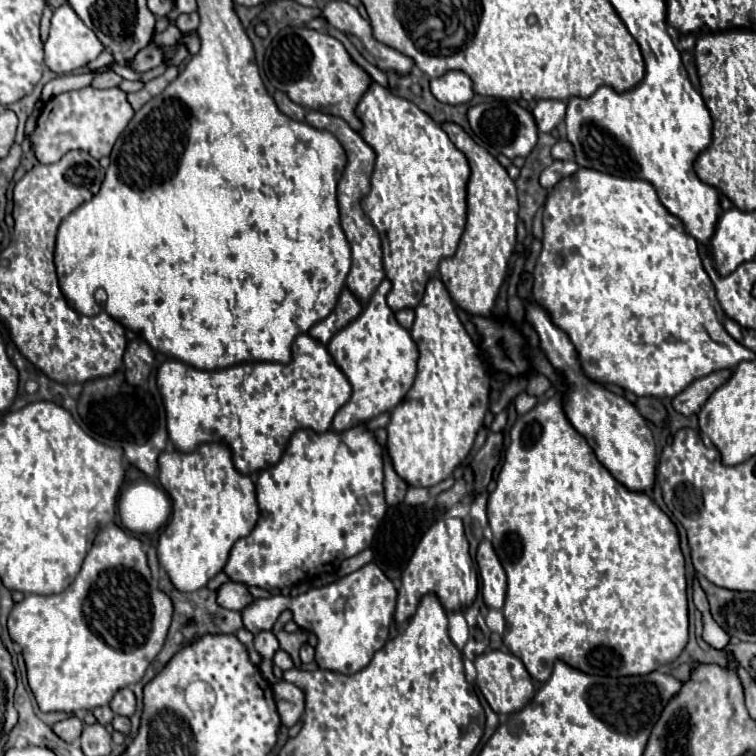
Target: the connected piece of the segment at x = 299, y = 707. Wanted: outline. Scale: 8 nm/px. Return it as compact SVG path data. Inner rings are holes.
M274 683L274 699L282 725L292 727L304 713L304 693L294 683Z

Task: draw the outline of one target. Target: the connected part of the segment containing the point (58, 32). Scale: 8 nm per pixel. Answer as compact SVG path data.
M62 5L58 9L54 9L52 15L52 25L50 25L50 35L48 41L44 43L44 53L46 53L46 65L50 71L58 73L58 75L66 75L72 73L80 67L86 67L90 61L94 61L100 53L104 51L104 45L100 43L100 39L94 35L92 29L88 29L82 19L74 13L74 9L70 5Z

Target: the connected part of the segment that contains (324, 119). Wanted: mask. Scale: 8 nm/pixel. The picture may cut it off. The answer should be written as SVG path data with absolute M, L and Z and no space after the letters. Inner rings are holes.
M306 111L306 123L316 127L316 129L326 129L330 133L336 135L336 139L342 143L346 155L348 155L348 165L338 181L338 207L340 207L340 223L342 229L346 233L346 239L352 247L352 271L348 273L346 285L348 289L362 301L366 303L372 293L376 291L376 287L382 283L382 279L386 277L384 271L384 263L382 263L382 247L380 247L380 235L376 231L376 227L370 223L370 219L366 217L366 213L360 207L360 201L368 195L370 191L370 175L374 171L374 161L376 161L376 153L374 149L362 139L362 135L358 131L354 131L344 119L322 113L322 111Z

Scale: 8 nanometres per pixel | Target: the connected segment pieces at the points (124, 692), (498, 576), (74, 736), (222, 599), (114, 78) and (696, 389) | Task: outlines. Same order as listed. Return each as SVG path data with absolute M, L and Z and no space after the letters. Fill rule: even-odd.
M126 687L126 689L120 689L112 701L110 701L110 707L116 715L126 715L130 717L134 713L134 707L136 707L136 699L134 699L134 693Z
M482 539L482 543L478 545L476 563L482 579L484 603L492 609L502 609L506 597L506 573L488 539Z
M72 715L64 721L58 721L52 729L60 739L64 739L68 743L76 743L80 739L80 733L82 733L82 721L80 721L80 717Z
M234 581L220 585L216 595L218 595L216 601L220 607L234 609L234 611L242 611L248 603L254 601L254 597L248 593L248 589L242 583L234 583Z
M106 71L106 73L100 73L94 81L92 81L92 87L98 87L98 89L108 89L108 87L118 87L122 81L120 75L116 75L114 71Z
M722 369L692 381L680 395L672 399L672 407L682 415L696 415L702 409L702 405L708 401L708 397L730 377L730 373L732 371Z

